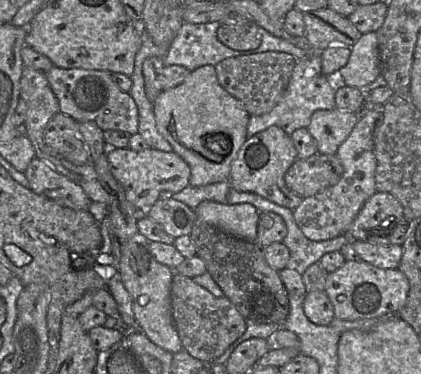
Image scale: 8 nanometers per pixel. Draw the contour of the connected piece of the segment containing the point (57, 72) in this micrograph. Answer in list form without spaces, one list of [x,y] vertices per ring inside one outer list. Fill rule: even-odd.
[[[52,67],[45,72],[49,85],[58,99],[60,113],[76,122],[94,122],[103,131],[115,130],[138,134],[139,113],[134,99],[110,78],[110,73],[99,70],[62,69]]]

